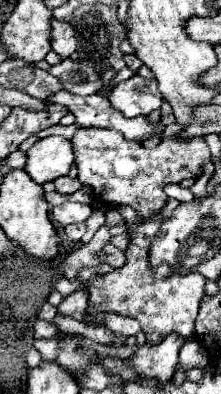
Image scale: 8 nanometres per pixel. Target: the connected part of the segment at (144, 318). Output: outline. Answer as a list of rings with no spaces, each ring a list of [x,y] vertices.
[[[157,214],[149,220],[143,220],[143,224],[135,232],[129,232],[131,244],[125,250],[127,264],[109,274],[95,276],[89,290],[89,312],[117,312],[121,316],[135,318],[141,324],[145,338],[153,344],[161,342],[171,332],[183,338],[193,336],[199,302],[205,296],[205,278],[201,274],[189,272],[181,276],[165,264],[161,264],[155,271],[149,268],[149,244],[153,242],[153,234],[159,230],[159,226],[161,216]]]

